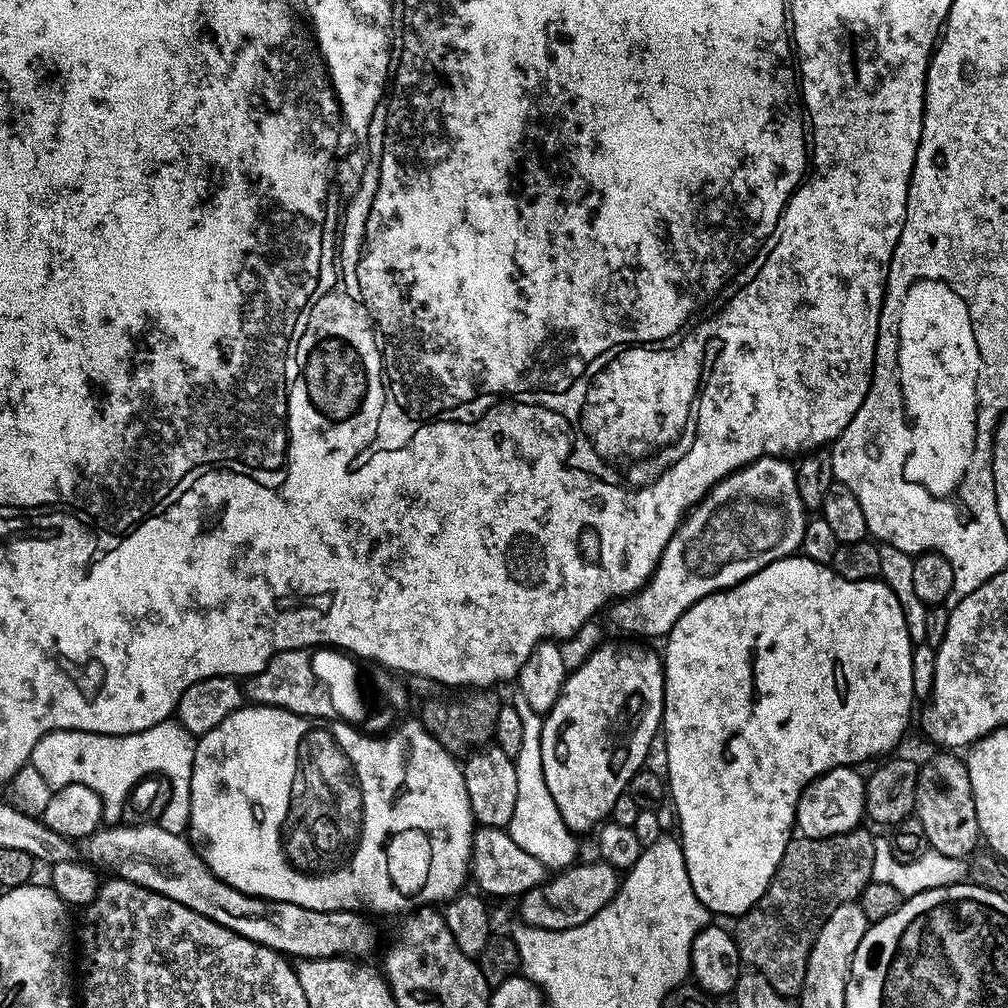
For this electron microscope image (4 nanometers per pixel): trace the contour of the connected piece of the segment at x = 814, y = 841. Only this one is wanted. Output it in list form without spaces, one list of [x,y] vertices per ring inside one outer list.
[[[861,826],[849,832],[834,834],[830,838],[793,835],[782,854],[782,862],[778,862],[778,870],[774,870],[774,878],[770,886],[766,886],[762,898],[758,898],[756,905],[735,921],[734,935],[741,965],[761,972],[779,996],[799,997],[806,982],[810,950],[826,918],[830,918],[830,914],[834,914],[838,906],[859,901],[864,887],[872,883],[877,837],[871,836],[866,828]]]

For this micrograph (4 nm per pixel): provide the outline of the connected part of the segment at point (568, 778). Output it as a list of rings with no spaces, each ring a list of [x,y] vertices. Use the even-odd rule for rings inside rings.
[[[628,642],[632,644],[608,644],[601,643],[600,647],[594,649],[590,654],[590,658],[586,658],[576,668],[571,669],[564,678],[564,684],[560,688],[558,698],[554,702],[554,706],[543,717],[540,725],[540,749],[542,750],[542,774],[546,778],[546,790],[550,790],[550,794],[554,798],[554,806],[558,806],[558,814],[562,814],[562,822],[566,822],[566,826],[574,834],[580,832],[591,833],[597,826],[605,823],[611,817],[614,810],[614,802],[618,802],[618,798],[625,795],[628,791],[628,783],[630,778],[634,778],[634,774],[645,767],[648,756],[648,747],[652,744],[652,739],[657,739],[658,733],[662,728],[664,719],[664,665],[661,657],[652,648],[639,648],[639,643]]]

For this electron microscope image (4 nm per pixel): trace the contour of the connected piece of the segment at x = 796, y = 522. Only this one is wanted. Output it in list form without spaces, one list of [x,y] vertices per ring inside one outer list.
[[[779,456],[758,458],[739,468],[737,472],[723,476],[695,506],[688,510],[688,515],[680,521],[670,542],[666,542],[651,578],[640,591],[607,605],[608,620],[618,631],[629,632],[632,635],[629,637],[632,638],[667,637],[674,622],[678,622],[681,614],[690,606],[694,606],[694,602],[720,592],[723,588],[733,588],[758,570],[770,566],[770,562],[778,562],[793,555],[800,548],[804,528],[808,522],[809,517],[802,502],[802,494],[798,494],[793,461]]]

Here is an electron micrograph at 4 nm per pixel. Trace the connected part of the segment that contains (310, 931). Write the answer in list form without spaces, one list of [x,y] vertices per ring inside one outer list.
[[[124,822],[119,826],[101,827],[95,834],[83,841],[82,852],[93,865],[109,868],[109,873],[119,879],[129,880],[151,892],[162,894],[222,926],[231,932],[236,932],[242,938],[253,940],[263,948],[269,948],[280,953],[285,958],[299,958],[300,960],[317,960],[331,956],[347,956],[349,958],[368,958],[376,948],[376,928],[367,924],[365,917],[358,912],[346,910],[310,910],[306,906],[298,906],[294,902],[285,900],[263,900],[261,896],[251,896],[242,890],[234,890],[226,882],[222,882],[204,864],[195,847],[181,834],[170,834],[170,830],[161,828],[156,822]]]

